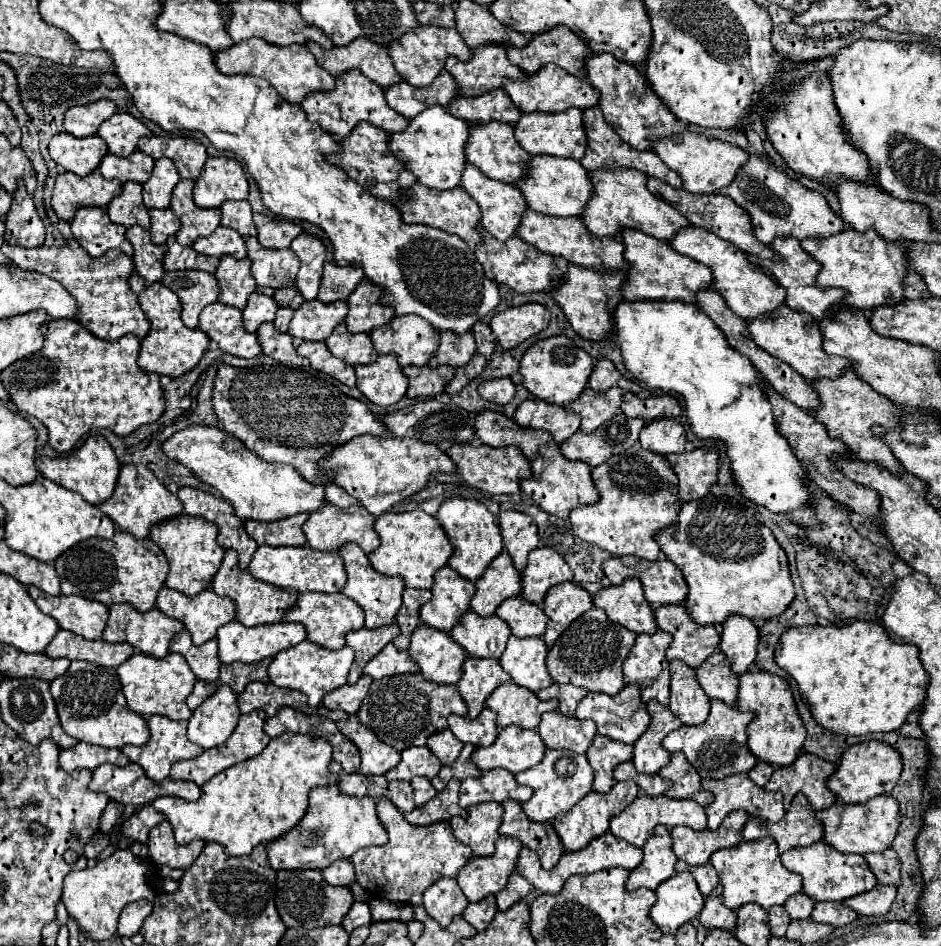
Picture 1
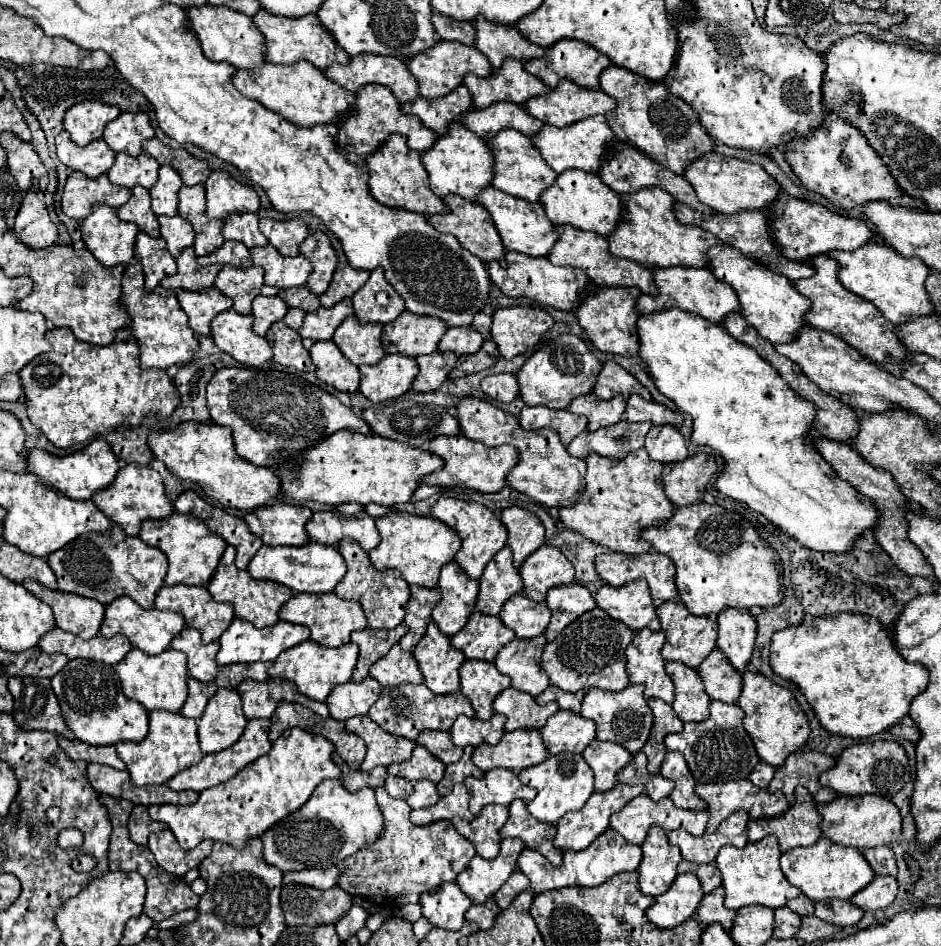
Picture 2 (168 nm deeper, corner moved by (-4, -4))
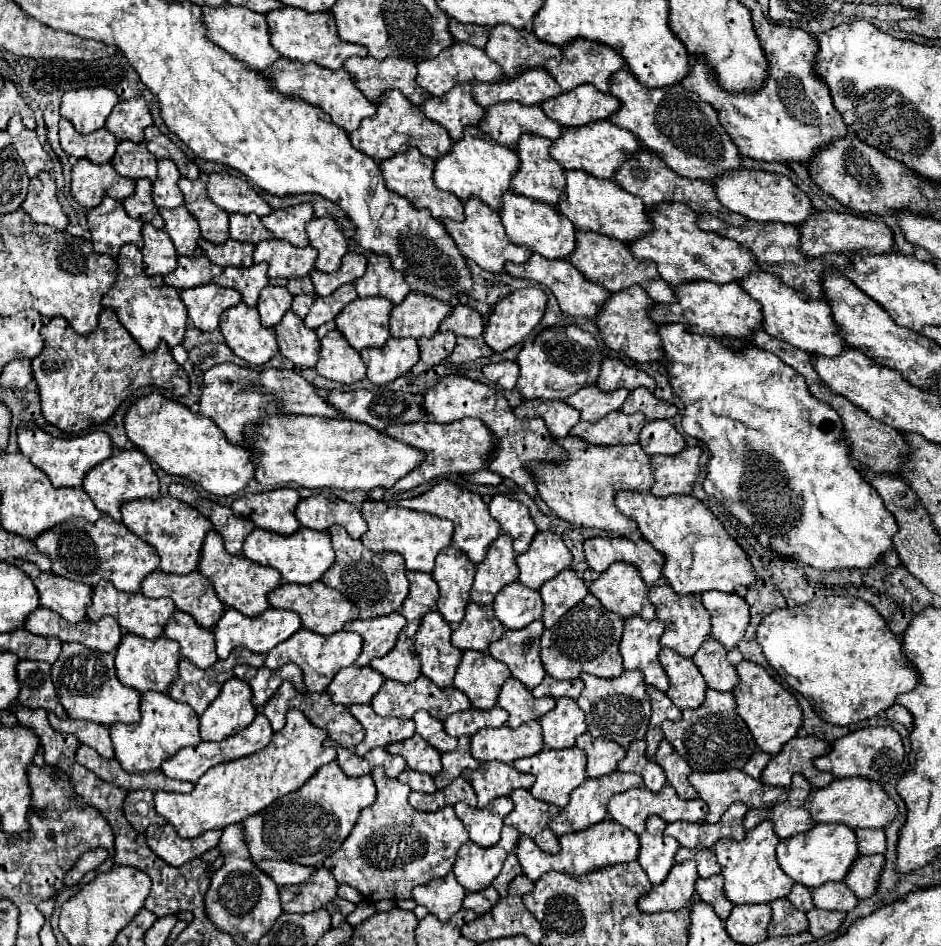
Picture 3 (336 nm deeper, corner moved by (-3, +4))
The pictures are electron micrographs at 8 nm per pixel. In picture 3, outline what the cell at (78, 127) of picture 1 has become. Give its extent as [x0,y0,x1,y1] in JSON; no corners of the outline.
[60,87,118,133]

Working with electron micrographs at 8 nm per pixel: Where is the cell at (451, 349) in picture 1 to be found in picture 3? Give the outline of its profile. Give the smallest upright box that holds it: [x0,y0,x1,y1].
[440,305,484,337]

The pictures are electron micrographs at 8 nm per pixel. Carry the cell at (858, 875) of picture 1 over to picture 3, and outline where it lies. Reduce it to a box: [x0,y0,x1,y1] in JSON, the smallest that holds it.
[776,823,860,889]

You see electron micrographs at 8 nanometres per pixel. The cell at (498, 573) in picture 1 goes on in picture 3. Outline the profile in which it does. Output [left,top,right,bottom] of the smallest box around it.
[470,533,518,605]

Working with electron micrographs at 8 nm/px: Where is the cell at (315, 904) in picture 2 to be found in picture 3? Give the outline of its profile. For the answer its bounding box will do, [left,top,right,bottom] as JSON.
[280,865,338,913]

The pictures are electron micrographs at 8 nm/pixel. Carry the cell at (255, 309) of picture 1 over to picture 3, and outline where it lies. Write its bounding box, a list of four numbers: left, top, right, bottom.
[258,285,294,327]

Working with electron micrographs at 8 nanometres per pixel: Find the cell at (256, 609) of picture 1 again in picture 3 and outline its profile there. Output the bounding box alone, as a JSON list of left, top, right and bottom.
[198,529,282,617]

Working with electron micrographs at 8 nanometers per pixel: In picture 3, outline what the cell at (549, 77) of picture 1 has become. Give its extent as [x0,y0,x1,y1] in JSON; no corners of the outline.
[542,85,620,127]

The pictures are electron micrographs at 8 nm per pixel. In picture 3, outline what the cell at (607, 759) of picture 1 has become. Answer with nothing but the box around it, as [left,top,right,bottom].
[576,733,626,777]

